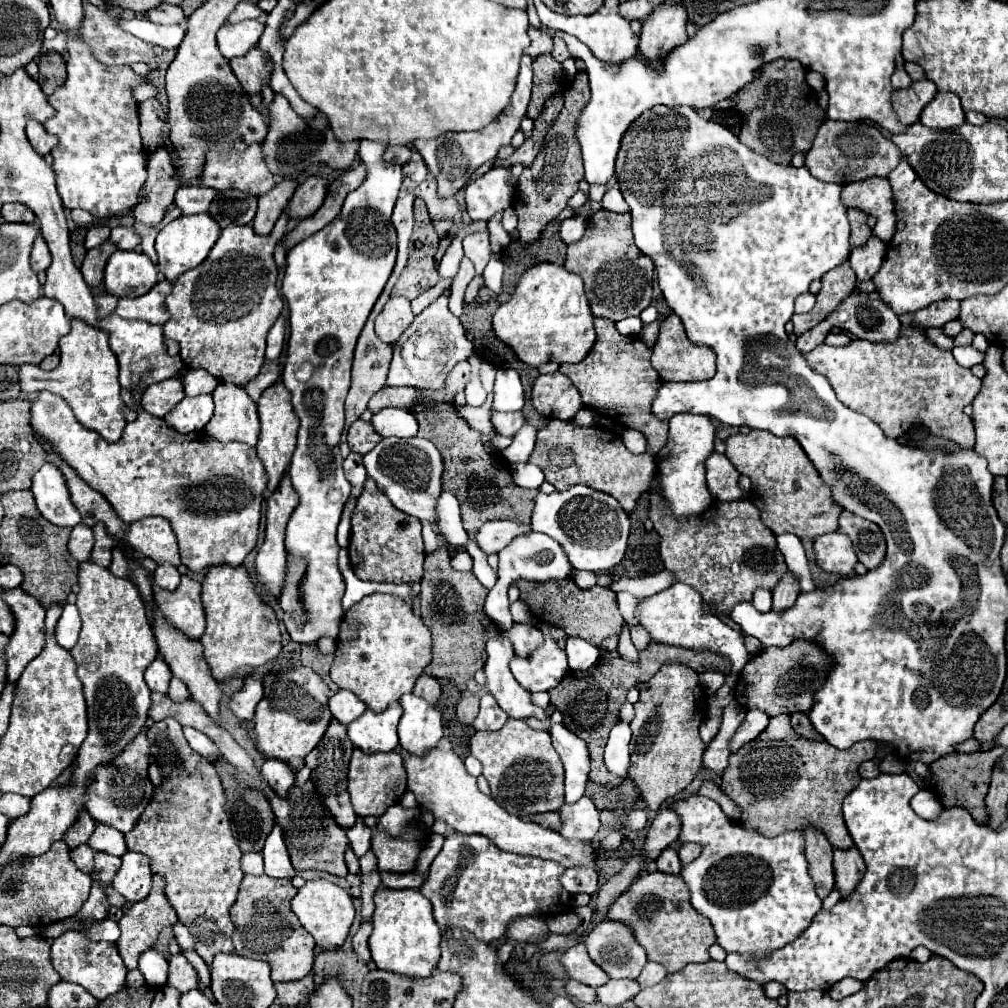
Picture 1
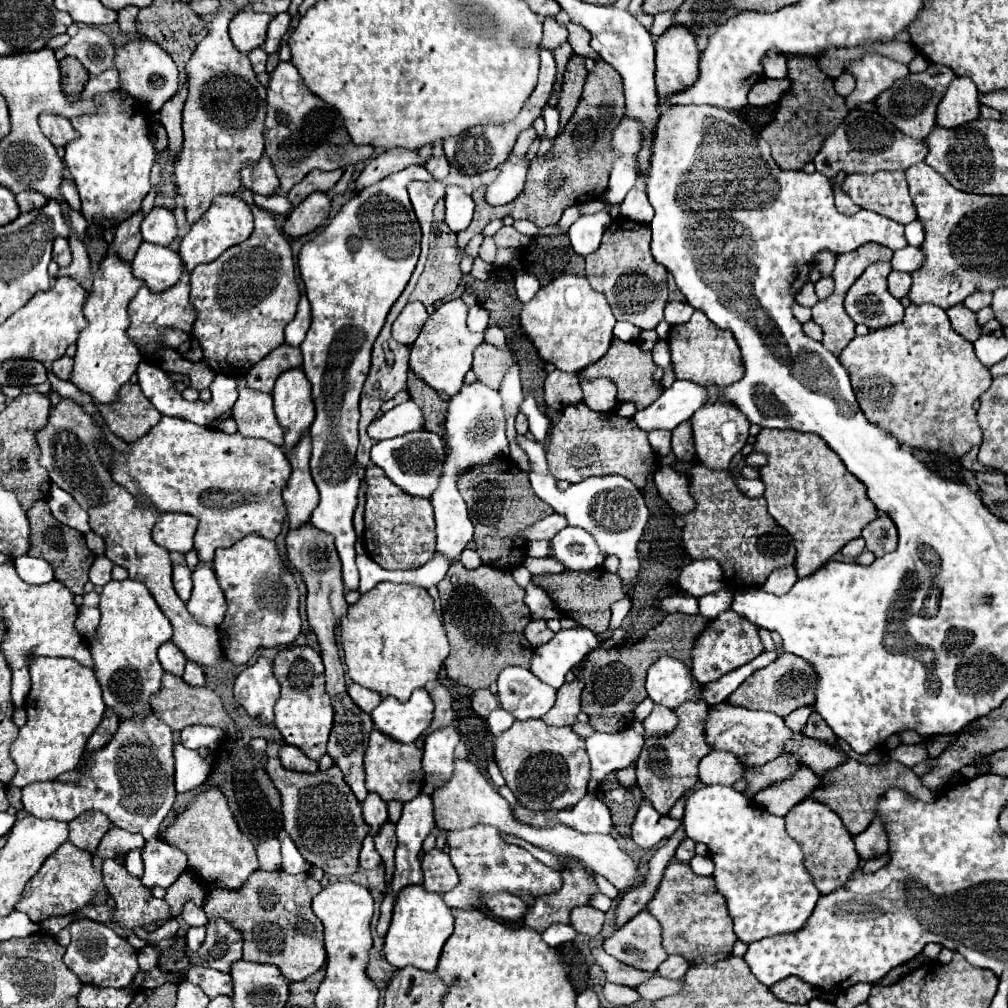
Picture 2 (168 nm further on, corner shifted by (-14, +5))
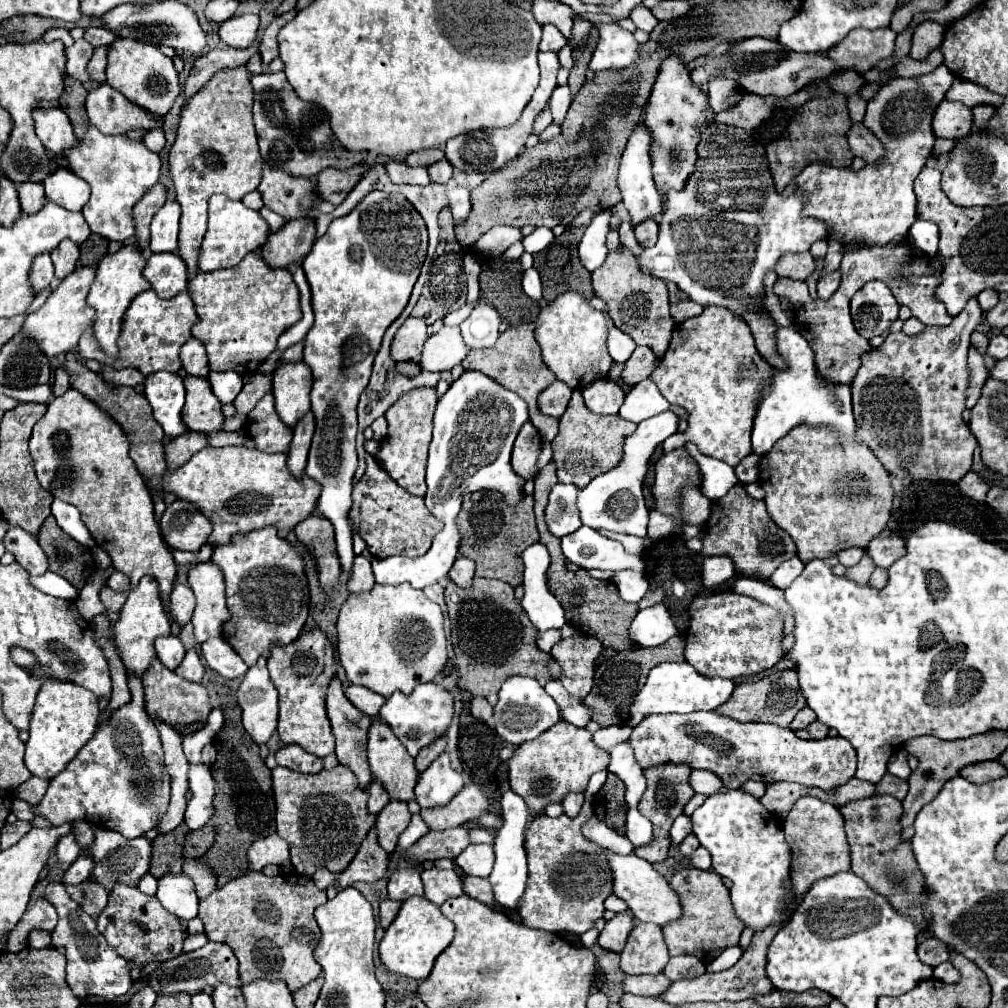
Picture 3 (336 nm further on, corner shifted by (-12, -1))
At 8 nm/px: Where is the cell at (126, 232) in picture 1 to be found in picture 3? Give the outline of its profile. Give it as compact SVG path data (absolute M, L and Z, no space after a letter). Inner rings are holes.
M167 200L151 222L151 252L175 252L179 236L181 206L177 200Z

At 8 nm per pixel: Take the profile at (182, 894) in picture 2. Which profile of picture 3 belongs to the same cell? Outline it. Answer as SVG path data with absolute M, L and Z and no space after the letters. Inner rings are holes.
M185 858L185 862L183 862L183 872L193 878L197 896L199 896L201 900L207 898L207 896L215 890L217 876L215 876L215 872L213 872L211 866L201 864L201 862L195 860L195 858Z

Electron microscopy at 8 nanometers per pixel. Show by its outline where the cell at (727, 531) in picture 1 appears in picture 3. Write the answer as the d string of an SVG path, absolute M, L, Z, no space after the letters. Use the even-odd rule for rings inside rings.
M743 484L733 486L721 500L713 502L711 516L705 524L707 536L703 538L703 556L725 554L733 558L735 570L749 578L767 580L785 560L795 556L795 544L791 536L781 530L769 516L765 504L747 494Z

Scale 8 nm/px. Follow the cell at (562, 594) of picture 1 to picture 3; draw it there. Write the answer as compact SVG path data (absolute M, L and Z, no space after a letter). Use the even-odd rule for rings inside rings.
M549 462L541 472L539 476L535 478L535 516L537 516L537 528L539 528L539 534L541 534L541 544L547 546L549 554L551 554L551 566L549 566L549 588L551 592L555 592L557 600L561 602L563 610L565 610L565 616L567 616L567 622L577 630L577 632L583 632L583 634L591 634L595 636L597 640L601 640L601 644L605 648L613 648L617 652L625 652L625 650L635 650L639 648L637 644L633 644L633 640L629 638L629 626L633 622L633 618L637 616L639 612L639 606L637 604L627 604L619 598L617 594L617 588L615 584L611 582L601 582L601 580L595 580L591 578L585 570L577 570L577 572L569 572L567 570L567 560L561 552L561 540L557 536L553 536L549 530L547 530L547 524L545 524L545 506L547 506L547 496L549 496L549 490L557 484L557 468L555 468L555 462Z

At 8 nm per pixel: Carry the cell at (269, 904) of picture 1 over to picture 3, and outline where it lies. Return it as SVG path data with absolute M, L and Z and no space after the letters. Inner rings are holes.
M247 872L201 900L199 916L209 940L233 948L239 960L241 984L259 978L283 980L287 988L295 992L321 974L321 966L313 958L313 950L319 942L319 926L313 912L325 902L325 892L319 890L311 878L307 880L299 874L269 878L263 872Z

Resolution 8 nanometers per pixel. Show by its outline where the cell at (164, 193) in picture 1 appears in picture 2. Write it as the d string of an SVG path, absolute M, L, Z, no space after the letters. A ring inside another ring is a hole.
M187 88L179 90L171 100L167 100L159 112L159 122L165 126L169 136L169 150L175 154L175 160L183 148L183 130L181 130L181 112L187 98Z

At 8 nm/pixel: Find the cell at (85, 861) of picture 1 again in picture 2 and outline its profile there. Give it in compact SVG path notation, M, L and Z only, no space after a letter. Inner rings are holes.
M103 860L103 882L117 906L115 920L129 930L135 932L137 926L143 928L153 922L167 922L171 918L169 906L155 898L151 890L145 888L139 878L131 876L117 860Z

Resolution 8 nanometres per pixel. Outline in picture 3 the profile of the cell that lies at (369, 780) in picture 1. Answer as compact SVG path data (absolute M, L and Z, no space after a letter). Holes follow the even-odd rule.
M375 718L369 728L367 756L369 756L373 778L383 782L383 788L389 792L391 798L405 800L405 802L413 800L413 788L417 784L415 758L405 750L405 746L401 742L397 742L397 736L389 730L389 726L385 726L385 722L381 722L381 718Z

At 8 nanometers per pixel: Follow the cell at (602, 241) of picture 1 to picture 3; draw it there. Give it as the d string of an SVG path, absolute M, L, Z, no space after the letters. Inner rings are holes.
M617 248L611 250L605 266L601 270L595 270L591 274L593 278L593 290L597 296L601 296L607 306L609 314L625 334L629 334L639 346L649 346L657 358L661 358L669 346L675 322L669 314L669 298L667 298L667 286L663 280L651 278L649 274L643 274L629 250Z

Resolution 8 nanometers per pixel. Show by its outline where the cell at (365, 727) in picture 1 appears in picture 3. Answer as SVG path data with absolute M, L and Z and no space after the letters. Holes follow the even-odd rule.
M435 682L419 684L413 690L413 694L409 694L409 696L405 696L401 692L393 692L387 698L387 702L383 704L379 718L391 726L393 734L401 740L401 744L407 748L407 752L411 756L417 756L421 748L431 746L451 726L453 694L449 690L445 690L441 684L435 684Z

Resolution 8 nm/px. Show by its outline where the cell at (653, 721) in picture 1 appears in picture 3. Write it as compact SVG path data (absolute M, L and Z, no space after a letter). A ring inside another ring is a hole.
M663 764L663 766L653 766L649 770L645 770L645 778L647 778L647 790L639 802L639 810L645 818L651 820L653 824L653 842L649 846L639 846L635 848L633 852L641 858L645 858L647 862L655 864L655 862L665 862L667 860L667 854L669 854L669 826L673 824L673 820L677 816L683 814L683 808L685 804L693 798L693 788L689 786L689 774L691 774L691 768L689 766L673 766L673 764Z

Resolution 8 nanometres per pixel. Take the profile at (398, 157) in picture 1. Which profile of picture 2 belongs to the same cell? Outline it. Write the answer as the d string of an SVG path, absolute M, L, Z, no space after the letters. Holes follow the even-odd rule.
M431 146L415 148L415 150L405 150L405 148L389 148L377 158L371 158L369 164L363 168L359 178L355 180L355 190L363 190L365 186L377 184L389 174L395 174L411 164L425 164L431 156Z

